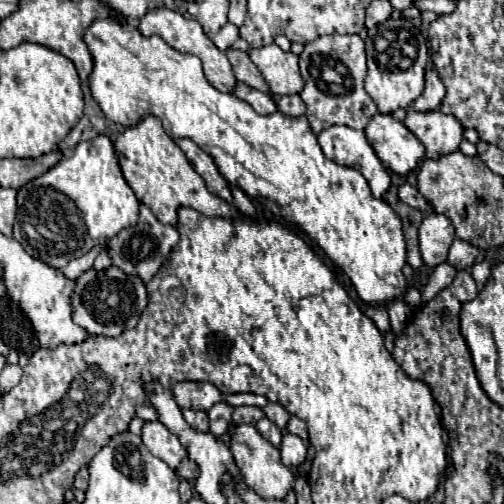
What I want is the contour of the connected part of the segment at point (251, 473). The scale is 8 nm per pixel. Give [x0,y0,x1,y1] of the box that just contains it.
[228,425,294,499]

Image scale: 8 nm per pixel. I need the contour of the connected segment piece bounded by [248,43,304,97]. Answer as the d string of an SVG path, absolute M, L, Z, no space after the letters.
M274 43L260 49L250 49L248 55L278 97L302 91L304 81L298 71L298 55L286 53Z

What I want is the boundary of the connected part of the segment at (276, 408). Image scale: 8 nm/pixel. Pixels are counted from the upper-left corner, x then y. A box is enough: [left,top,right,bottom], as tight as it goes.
[264,403,290,429]

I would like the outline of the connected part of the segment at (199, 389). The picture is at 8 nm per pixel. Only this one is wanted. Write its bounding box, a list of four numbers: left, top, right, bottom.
[172,381,222,411]

